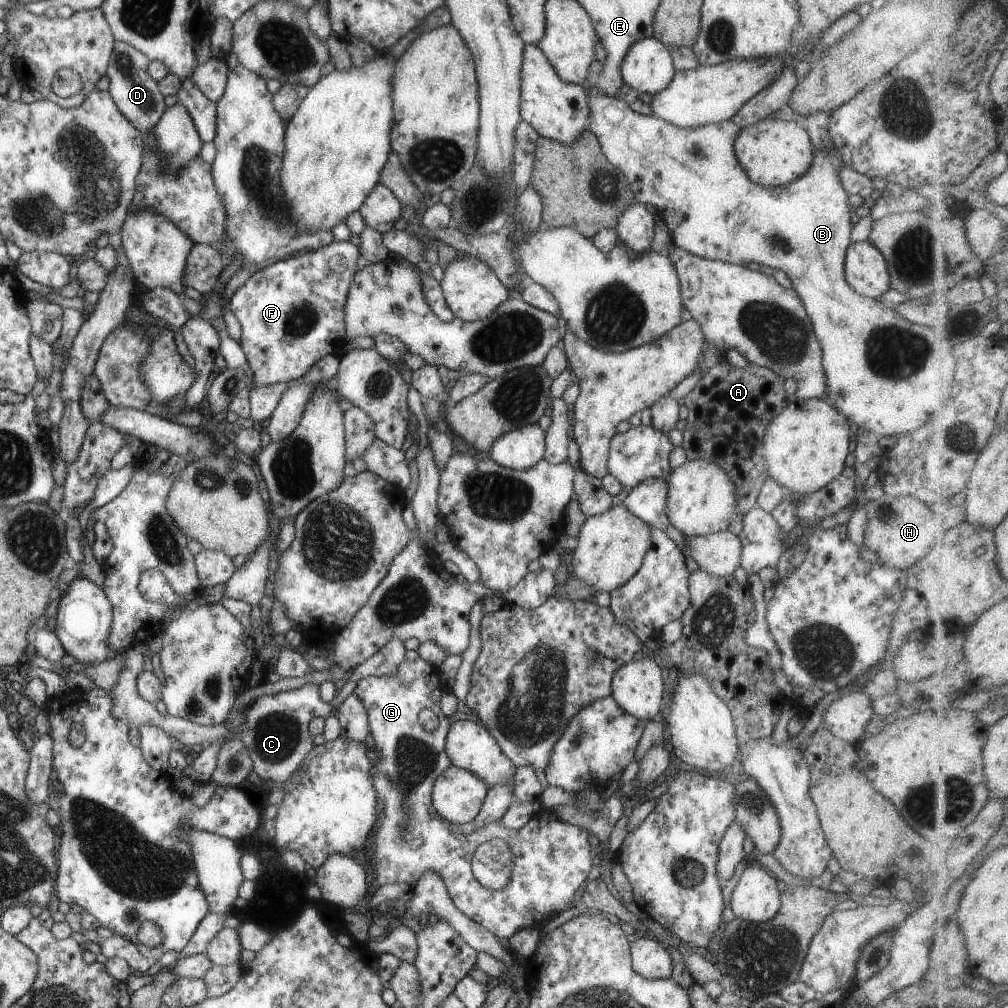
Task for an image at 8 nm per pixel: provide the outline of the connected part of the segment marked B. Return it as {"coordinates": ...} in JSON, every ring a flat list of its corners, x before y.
{"coordinates":[[594,83,590,88,590,93,587,95,587,98,590,112,587,128,598,138,602,154,605,154,606,158,608,158,618,170,621,170,622,174,627,178,628,184,630,184,630,190,634,193,636,203,651,205,655,209,655,212,660,212,660,214,664,216,670,238,672,238,672,242,675,246,700,258,739,265,758,262,760,265,771,266,775,270,783,271,788,275,788,278,794,285,795,291,804,303,808,316,812,319,814,332,822,349,822,364,825,370,827,392,831,404,833,404,848,421,854,422,859,430,867,430,868,432,876,434,879,438,883,436,898,437,899,435,909,433,910,431,916,430,919,426,926,424,931,419,931,415,938,410,944,409,946,411,949,409,952,389,957,382,958,358,956,345,954,342,950,342,950,338,948,338,948,330,938,327,924,327,910,322,910,320,906,320,906,318,900,316,895,309,884,306,882,301,878,302,878,299,868,298,867,296,862,296,854,292,848,282,846,282,844,272,845,254,846,249,851,243,850,235,855,221,855,215,848,204,850,195,844,190,842,180,840,180,840,176,838,176,840,168,844,168,844,160,842,160,842,156,838,154,838,150,836,150,835,147,830,148,828,152,820,152,820,150,814,148,814,159,812,159,809,169,806,170,802,176,788,184,782,184,776,187,765,187,751,181,746,171,740,166,735,153,734,144,735,139,738,138,738,134,740,134,741,128,734,120,730,119,718,122,718,124,698,126,698,128,680,128,661,118,656,118,654,115,638,114,635,110,632,110,630,104,625,104,622,98,602,94,602,90,598,90,598,86,595,86]]}

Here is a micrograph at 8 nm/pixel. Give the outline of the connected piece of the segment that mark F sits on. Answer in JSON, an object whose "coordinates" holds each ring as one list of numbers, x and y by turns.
{"coordinates":[[332,241,318,250,309,250,296,258,278,261,258,270,239,288,234,288,229,308,242,328,241,346,252,369,252,385,290,382,304,376,313,364,325,356,343,352,346,341,344,316,347,292,358,272,358,246,351,241]]}

